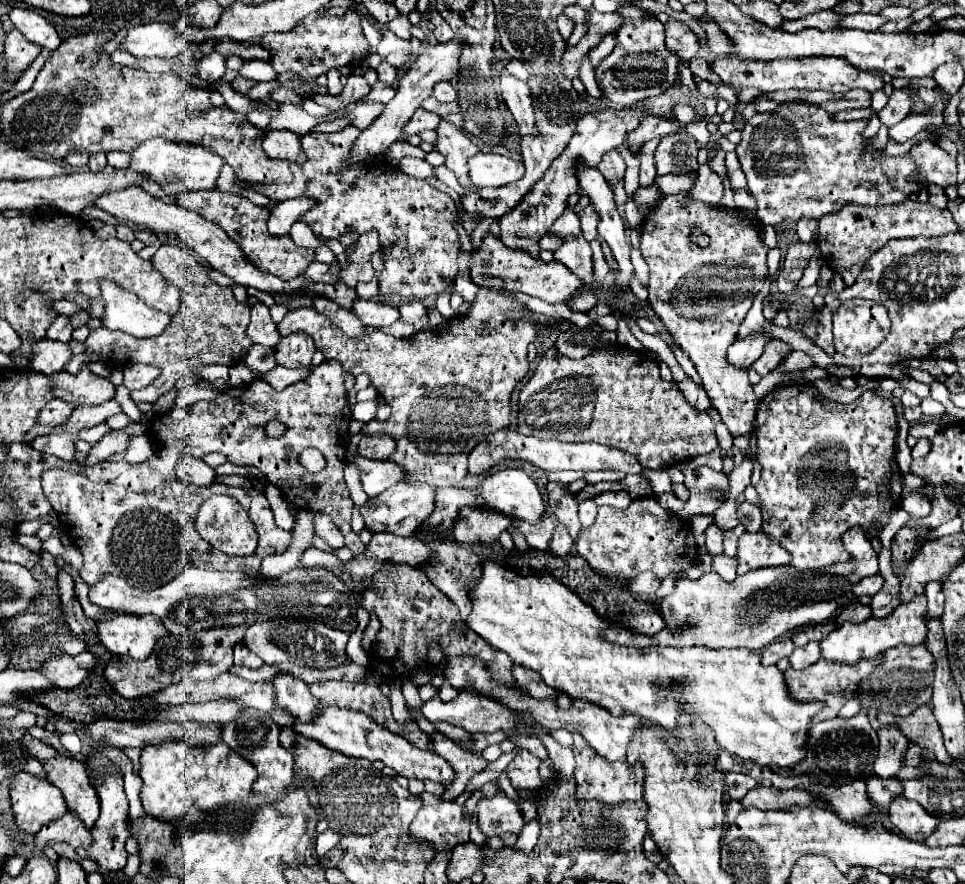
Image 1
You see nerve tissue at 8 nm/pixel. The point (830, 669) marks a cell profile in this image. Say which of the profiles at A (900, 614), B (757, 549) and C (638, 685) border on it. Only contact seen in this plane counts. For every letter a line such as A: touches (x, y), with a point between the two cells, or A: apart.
A: touches (846, 663)
B: apart
C: touches (802, 700)

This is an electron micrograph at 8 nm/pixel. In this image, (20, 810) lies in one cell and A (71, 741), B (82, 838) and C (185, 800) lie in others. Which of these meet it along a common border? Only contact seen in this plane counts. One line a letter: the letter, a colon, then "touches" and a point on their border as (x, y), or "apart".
A: apart
B: touches (52, 821)
C: apart

